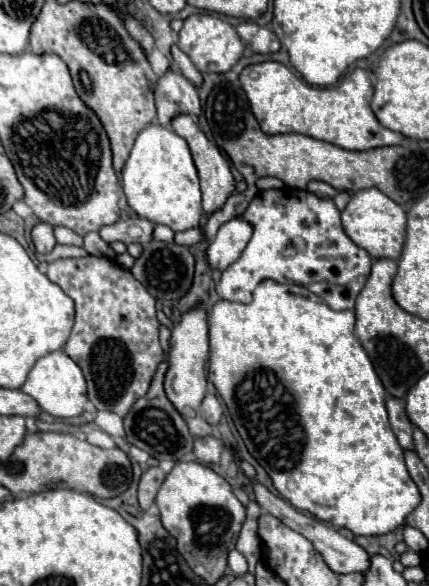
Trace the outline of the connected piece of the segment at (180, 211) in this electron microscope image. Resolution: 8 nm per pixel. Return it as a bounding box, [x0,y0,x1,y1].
[121,122,202,232]

